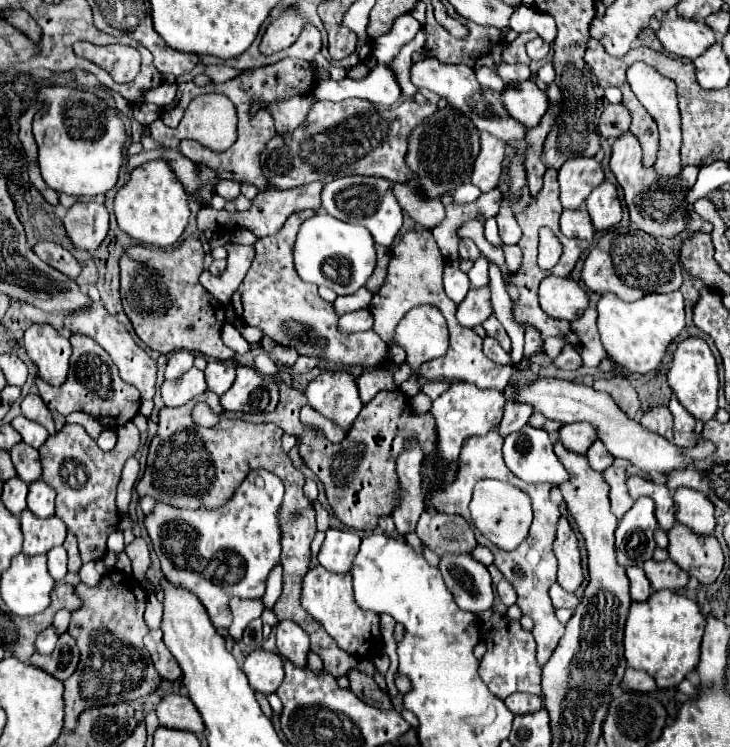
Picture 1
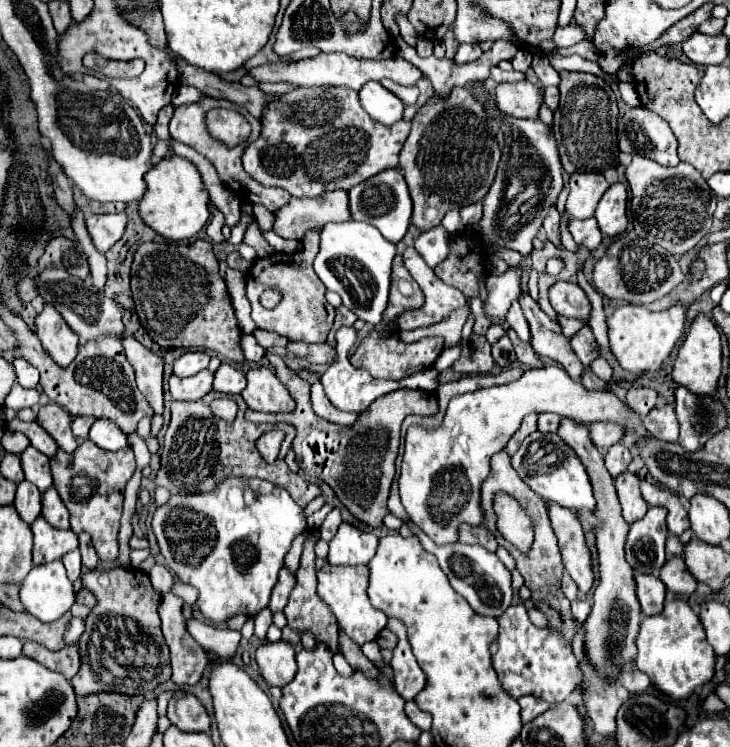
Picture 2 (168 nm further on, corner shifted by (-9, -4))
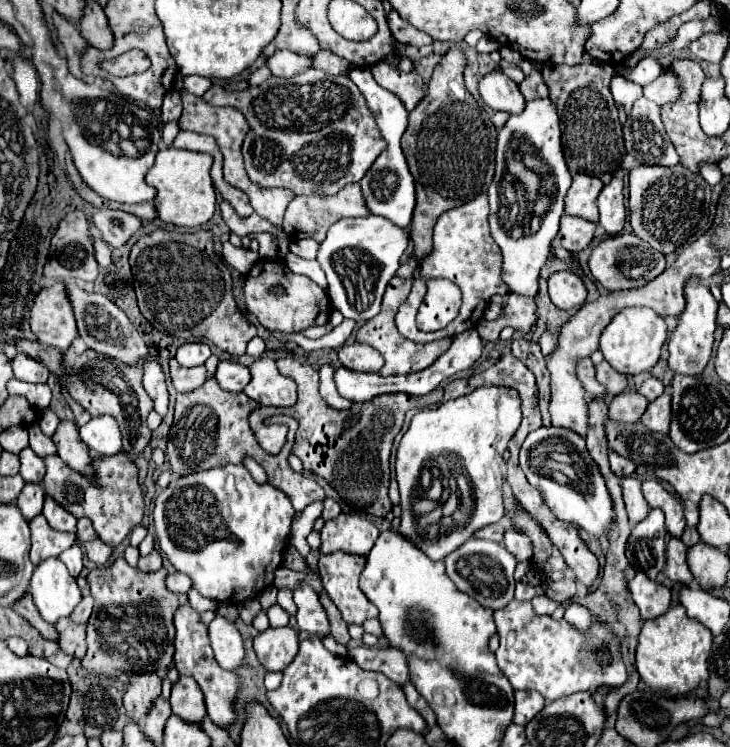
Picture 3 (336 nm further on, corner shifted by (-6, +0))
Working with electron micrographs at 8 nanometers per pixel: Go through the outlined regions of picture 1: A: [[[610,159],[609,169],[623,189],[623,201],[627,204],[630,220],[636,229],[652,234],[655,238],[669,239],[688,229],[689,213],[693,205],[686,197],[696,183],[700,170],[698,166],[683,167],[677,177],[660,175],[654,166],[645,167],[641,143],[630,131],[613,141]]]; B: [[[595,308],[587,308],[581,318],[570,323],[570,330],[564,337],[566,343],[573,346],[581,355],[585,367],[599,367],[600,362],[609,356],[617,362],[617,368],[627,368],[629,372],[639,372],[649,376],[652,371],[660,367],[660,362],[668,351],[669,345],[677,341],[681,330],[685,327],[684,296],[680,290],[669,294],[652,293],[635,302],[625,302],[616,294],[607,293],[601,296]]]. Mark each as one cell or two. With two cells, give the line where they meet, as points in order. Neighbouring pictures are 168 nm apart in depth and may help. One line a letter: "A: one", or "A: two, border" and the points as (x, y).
A: one
B: two, border (597, 310), (597, 331), (599, 339), (608, 355)

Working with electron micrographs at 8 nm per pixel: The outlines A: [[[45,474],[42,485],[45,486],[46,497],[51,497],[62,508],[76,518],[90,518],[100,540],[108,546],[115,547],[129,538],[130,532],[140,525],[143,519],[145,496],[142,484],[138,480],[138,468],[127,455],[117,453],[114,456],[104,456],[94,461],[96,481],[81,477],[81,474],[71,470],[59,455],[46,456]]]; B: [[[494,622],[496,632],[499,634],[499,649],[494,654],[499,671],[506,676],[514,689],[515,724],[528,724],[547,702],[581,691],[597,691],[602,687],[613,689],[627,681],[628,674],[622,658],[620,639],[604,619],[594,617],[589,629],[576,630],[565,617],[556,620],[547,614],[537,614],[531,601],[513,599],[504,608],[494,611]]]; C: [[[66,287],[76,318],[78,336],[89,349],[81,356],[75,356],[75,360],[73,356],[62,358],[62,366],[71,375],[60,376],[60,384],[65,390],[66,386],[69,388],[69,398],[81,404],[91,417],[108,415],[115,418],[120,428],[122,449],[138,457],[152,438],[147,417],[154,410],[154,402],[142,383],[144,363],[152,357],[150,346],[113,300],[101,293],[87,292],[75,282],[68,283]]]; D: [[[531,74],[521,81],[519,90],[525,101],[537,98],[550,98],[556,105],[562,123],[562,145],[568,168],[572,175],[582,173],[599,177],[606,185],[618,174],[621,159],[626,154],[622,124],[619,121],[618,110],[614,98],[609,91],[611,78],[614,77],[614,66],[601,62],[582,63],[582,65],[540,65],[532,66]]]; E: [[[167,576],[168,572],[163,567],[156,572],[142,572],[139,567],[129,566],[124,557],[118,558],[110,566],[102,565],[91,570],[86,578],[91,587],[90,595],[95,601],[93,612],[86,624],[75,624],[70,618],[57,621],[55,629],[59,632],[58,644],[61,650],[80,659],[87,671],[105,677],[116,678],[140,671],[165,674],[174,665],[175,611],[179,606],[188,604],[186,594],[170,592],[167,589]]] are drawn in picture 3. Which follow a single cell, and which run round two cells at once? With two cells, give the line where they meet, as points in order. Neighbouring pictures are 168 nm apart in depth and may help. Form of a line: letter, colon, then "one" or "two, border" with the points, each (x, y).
A: one
B: two, border (514, 691), (535, 690), (547, 701)
C: two, border (89, 349), (106, 357), (115, 358), (126, 365), (140, 366), (142, 368)
D: two, border (539, 66), (538, 68), (547, 88), (548, 96)
E: two, border (86, 624), (85, 640), (87, 647), (82, 659)

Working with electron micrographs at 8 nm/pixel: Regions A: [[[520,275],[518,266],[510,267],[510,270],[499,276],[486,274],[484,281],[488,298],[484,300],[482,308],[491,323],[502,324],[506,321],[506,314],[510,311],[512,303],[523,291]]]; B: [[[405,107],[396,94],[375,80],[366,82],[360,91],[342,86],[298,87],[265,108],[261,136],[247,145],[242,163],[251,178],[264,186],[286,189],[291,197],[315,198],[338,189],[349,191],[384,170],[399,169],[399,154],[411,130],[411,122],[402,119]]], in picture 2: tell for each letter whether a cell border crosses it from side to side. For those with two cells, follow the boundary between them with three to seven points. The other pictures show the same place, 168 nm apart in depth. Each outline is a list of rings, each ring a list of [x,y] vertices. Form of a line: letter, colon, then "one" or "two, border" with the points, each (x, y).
A: one
B: two, border (358, 91), (359, 104), (376, 121), (389, 125), (401, 119)

